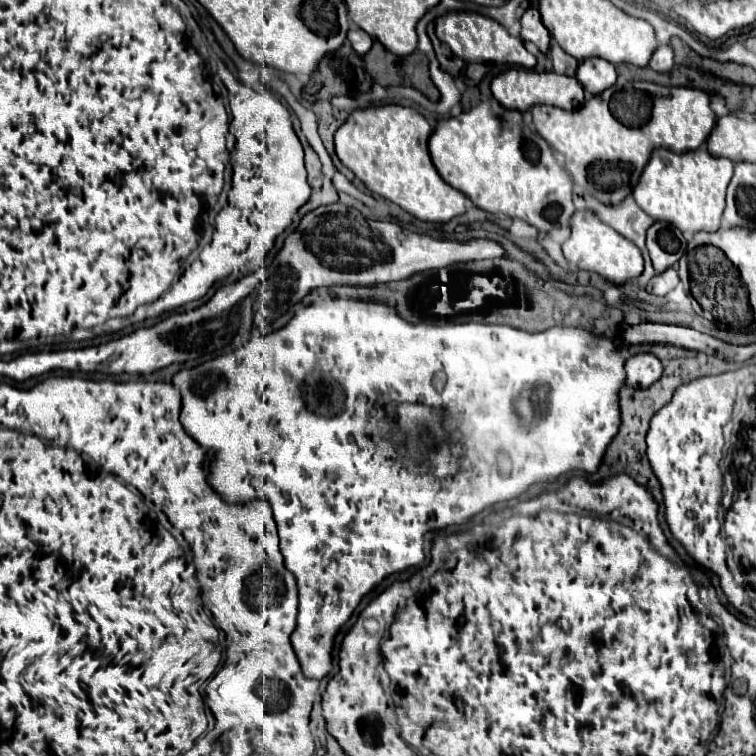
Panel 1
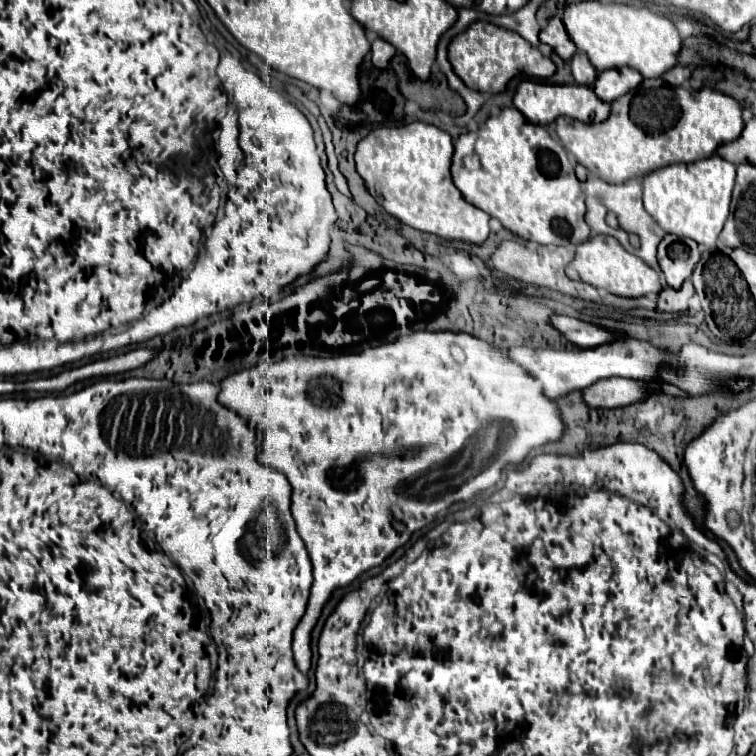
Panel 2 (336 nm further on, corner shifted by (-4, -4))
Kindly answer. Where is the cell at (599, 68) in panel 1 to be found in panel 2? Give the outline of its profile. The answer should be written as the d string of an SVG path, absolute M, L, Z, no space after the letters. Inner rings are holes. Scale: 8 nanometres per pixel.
M612 68L598 74L598 80L594 84L594 92L600 100L606 100L608 104L614 102L618 96L630 92L630 88L636 88L642 82L642 74L634 68Z

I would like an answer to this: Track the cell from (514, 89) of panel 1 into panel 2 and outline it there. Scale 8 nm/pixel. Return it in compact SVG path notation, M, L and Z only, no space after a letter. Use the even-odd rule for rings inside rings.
M524 80L516 94L514 94L514 106L532 122L540 126L548 126L556 122L558 116L570 116L580 122L602 122L610 114L610 104L598 100L594 96L594 90L590 86L580 86L580 84L548 84L548 82L534 82L534 80Z

